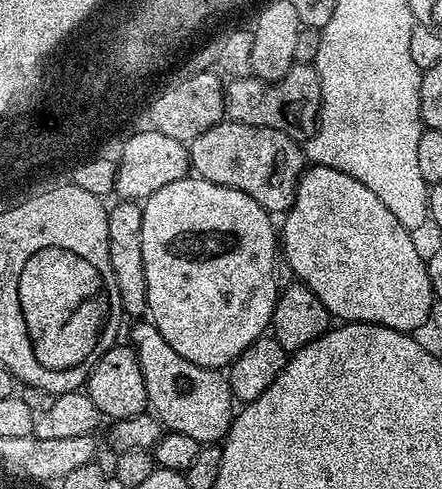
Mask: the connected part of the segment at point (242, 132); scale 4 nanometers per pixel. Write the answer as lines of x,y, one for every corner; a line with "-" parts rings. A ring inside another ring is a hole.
232,120
215,124
215,128
207,128
207,132
203,132
203,136
195,136
188,147
189,165
196,177
251,196
251,200
258,202
273,216
284,215
291,209
297,195
297,181
307,166
298,139
275,128

